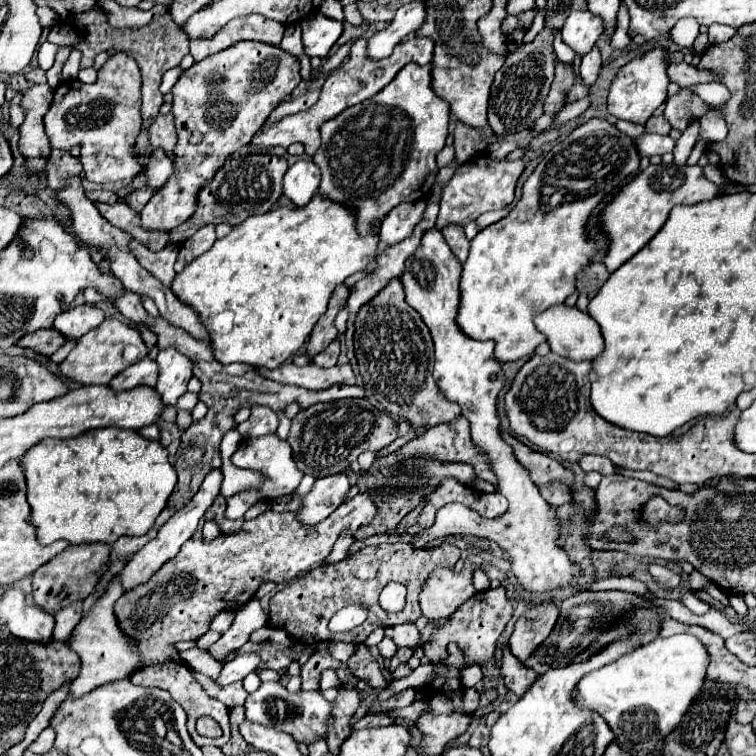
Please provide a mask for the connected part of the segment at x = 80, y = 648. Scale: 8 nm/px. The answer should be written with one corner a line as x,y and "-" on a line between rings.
115,576
111,580
107,594
103,594
99,598
95,608
77,624
73,638
67,640
67,644
73,646
73,650
77,650
77,654
81,656
81,662
83,662
81,674
69,686
67,694
71,698
81,698
83,694
91,692
93,688
97,688
101,684
125,678
125,674
129,674
129,670
133,670
133,662
137,662
137,654
133,654
133,650
129,650
129,642
125,642
125,638
121,638
121,630
117,630
117,620
113,618
113,604
121,594
123,594
121,582

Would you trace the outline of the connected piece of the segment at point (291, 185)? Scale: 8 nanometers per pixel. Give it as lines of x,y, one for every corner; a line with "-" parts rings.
299,160
283,176
283,194
293,206
305,206
319,188
319,170
311,160

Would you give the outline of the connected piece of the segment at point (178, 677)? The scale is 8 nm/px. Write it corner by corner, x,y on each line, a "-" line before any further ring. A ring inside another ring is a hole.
167,662
165,666
151,666
149,670
139,670
137,674
133,674
131,682
137,684
137,686
145,686
145,688
161,688
161,690
167,690
167,692
173,696
173,700
183,706
183,710
185,710
185,714
187,714
187,730
189,730
189,736
193,738
193,742
195,742
197,746
205,746
205,744
223,746
223,744
229,740
229,732
231,732
231,730
229,730
227,706
221,704
221,702
215,700
215,698
209,698
209,696
205,694
203,686
193,678
191,668
187,668
185,664
177,666
175,662
-
199,716
211,716
213,720
217,720
219,726
221,726
221,730
223,730
223,736
221,736
221,738
215,738
215,740
213,740
213,738
203,738
203,736
199,736
197,730
195,730
195,720
197,720

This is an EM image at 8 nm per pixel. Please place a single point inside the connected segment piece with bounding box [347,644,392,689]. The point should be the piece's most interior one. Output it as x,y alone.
362,665

